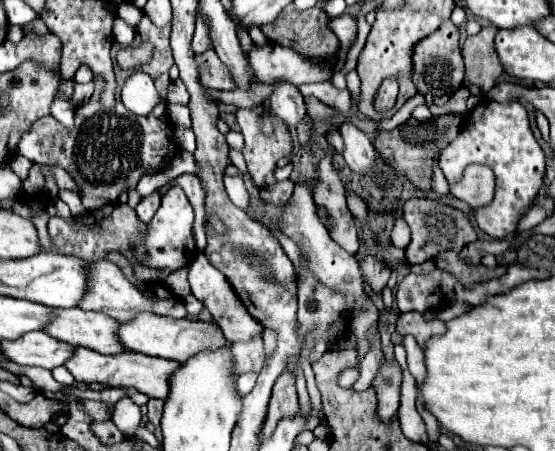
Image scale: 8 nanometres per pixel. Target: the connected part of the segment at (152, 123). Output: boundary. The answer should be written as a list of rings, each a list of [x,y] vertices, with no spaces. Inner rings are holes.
[[[115,42],[111,48],[113,68],[117,76],[117,104],[113,108],[105,108],[101,104],[101,92],[105,88],[105,80],[93,80],[95,92],[85,106],[75,108],[75,124],[73,128],[65,128],[53,116],[39,118],[27,134],[21,136],[17,144],[17,152],[31,162],[39,164],[57,164],[71,174],[79,188],[81,202],[87,210],[101,208],[105,204],[115,204],[121,192],[129,192],[137,186],[141,176],[149,172],[163,172],[169,168],[169,148],[171,148],[171,122],[165,112],[165,106],[159,104],[149,116],[131,114],[119,100],[119,88],[131,70],[123,70],[117,64],[117,52],[121,46]],[[49,138],[53,144],[49,146]]]

